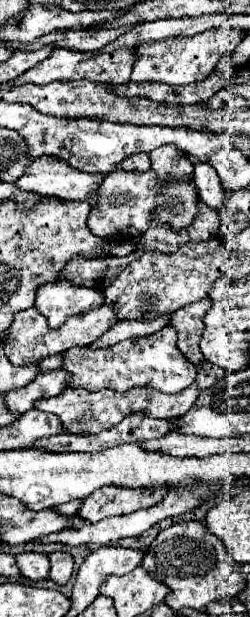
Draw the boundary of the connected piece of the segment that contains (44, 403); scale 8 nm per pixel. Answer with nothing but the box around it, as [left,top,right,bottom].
[34,362,226,436]

